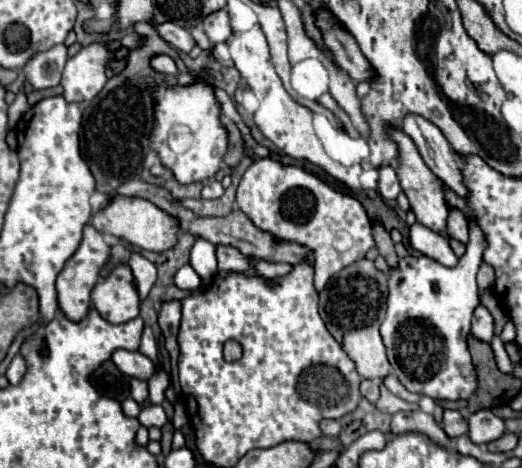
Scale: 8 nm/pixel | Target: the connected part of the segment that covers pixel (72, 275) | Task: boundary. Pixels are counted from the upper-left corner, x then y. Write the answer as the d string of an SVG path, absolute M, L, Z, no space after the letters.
M92 224L84 226L84 236L78 246L78 250L70 256L70 260L64 264L62 272L56 278L56 292L58 292L58 308L64 312L64 316L72 322L80 322L88 316L92 310L92 288L96 286L102 268L110 260L110 244L108 240L92 228Z

